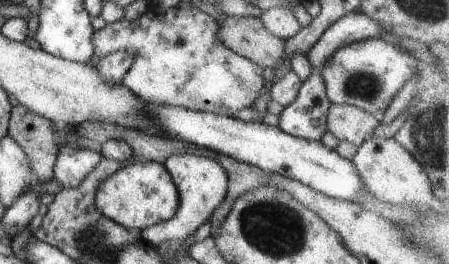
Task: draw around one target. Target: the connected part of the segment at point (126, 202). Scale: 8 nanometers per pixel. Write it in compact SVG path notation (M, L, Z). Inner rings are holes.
M138 161L126 164L105 178L95 194L96 208L109 219L124 228L141 231L152 225L169 221L178 210L179 194L170 173L163 163L156 161Z

